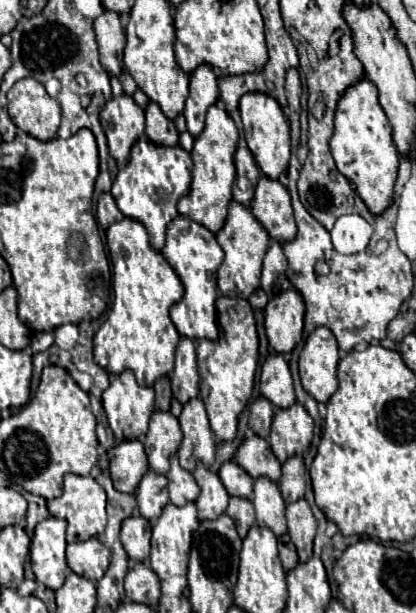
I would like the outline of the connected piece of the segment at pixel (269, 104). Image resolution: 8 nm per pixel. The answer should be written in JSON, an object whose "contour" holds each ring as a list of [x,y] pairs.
{"contour":[[[260,92],[246,94],[240,100],[240,116],[244,124],[244,140],[250,152],[254,154],[260,172],[270,180],[278,180],[280,174],[288,170],[288,162],[290,162],[290,128],[282,114],[280,104],[268,94],[260,94]]]}

